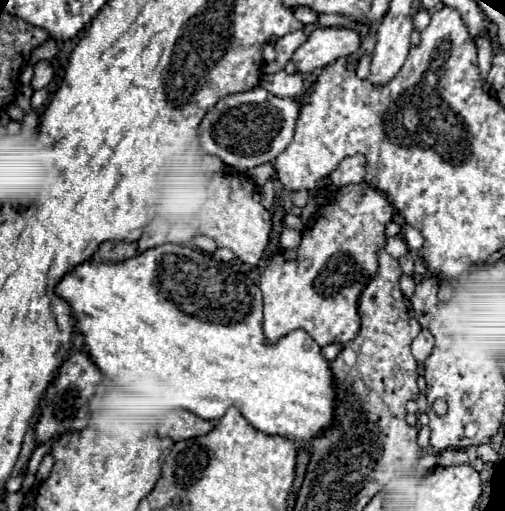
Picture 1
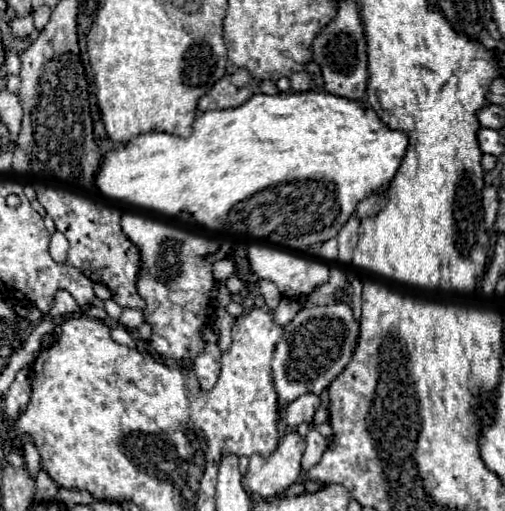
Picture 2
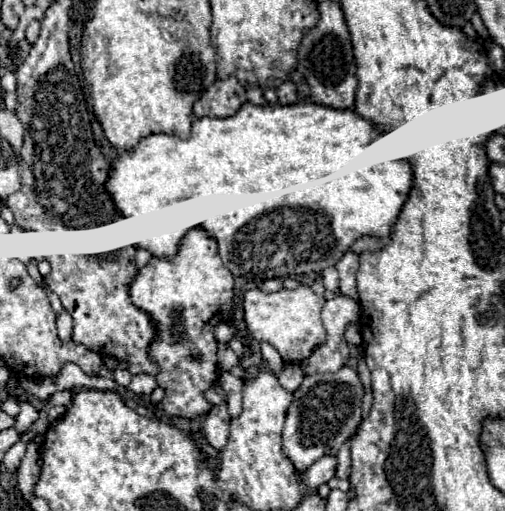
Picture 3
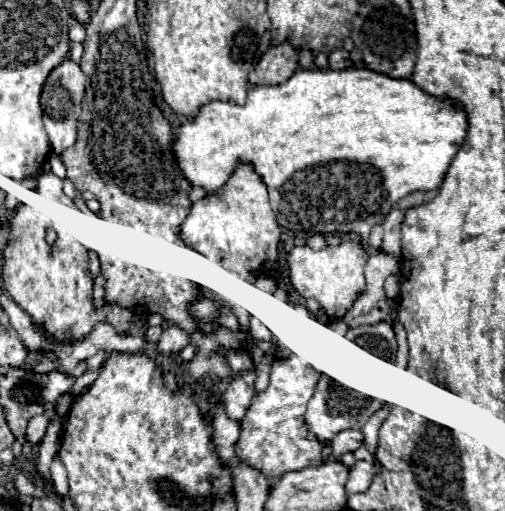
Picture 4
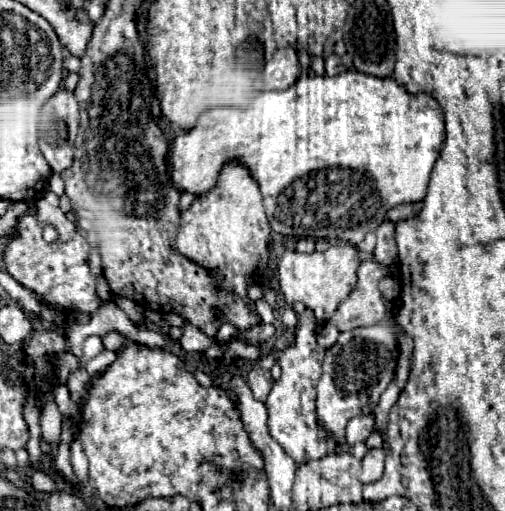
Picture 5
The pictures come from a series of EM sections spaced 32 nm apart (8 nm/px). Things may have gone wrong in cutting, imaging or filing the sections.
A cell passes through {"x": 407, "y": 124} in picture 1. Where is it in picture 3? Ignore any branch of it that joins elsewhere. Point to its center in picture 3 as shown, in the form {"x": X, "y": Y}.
{"x": 116, "y": 482}

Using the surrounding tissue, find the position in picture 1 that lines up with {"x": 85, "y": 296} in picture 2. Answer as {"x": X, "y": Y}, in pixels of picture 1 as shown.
{"x": 423, "y": 289}

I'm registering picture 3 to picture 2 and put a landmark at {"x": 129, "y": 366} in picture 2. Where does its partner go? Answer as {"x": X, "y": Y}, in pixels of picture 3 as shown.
{"x": 138, "y": 430}

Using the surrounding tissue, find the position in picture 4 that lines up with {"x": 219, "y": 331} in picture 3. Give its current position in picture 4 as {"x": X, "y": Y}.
{"x": 266, "y": 285}

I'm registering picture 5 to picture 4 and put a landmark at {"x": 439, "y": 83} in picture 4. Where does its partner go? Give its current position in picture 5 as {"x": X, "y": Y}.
{"x": 416, "y": 82}

